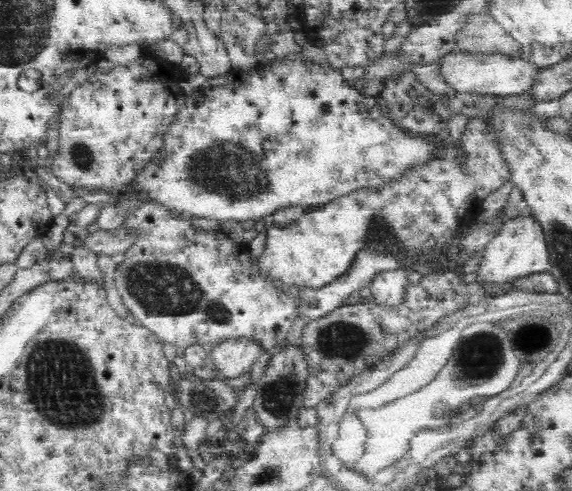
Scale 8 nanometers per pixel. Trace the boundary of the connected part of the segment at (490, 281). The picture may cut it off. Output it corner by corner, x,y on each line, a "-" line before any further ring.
529,214
511,218
500,226
495,238
483,250
476,281
482,286
501,286
533,274
548,272
550,269
551,262
543,231

